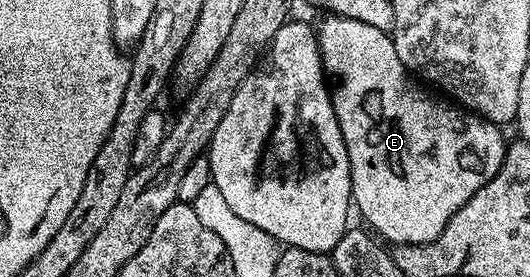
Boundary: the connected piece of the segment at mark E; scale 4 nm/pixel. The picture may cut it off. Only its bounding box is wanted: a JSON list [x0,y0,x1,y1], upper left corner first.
[318,16,508,246]

